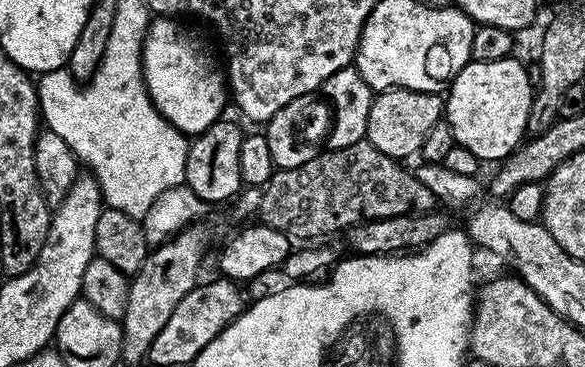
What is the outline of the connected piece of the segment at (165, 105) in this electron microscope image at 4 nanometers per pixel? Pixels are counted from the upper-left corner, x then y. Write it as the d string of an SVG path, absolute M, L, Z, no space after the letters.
M156 17L148 24L148 35L144 38L144 84L148 86L148 96L152 104L162 113L167 123L183 131L185 136L201 135L210 125L214 125L225 114L224 106L229 106L230 92L225 72L216 64L216 59L192 35L183 35L177 20L172 17Z

